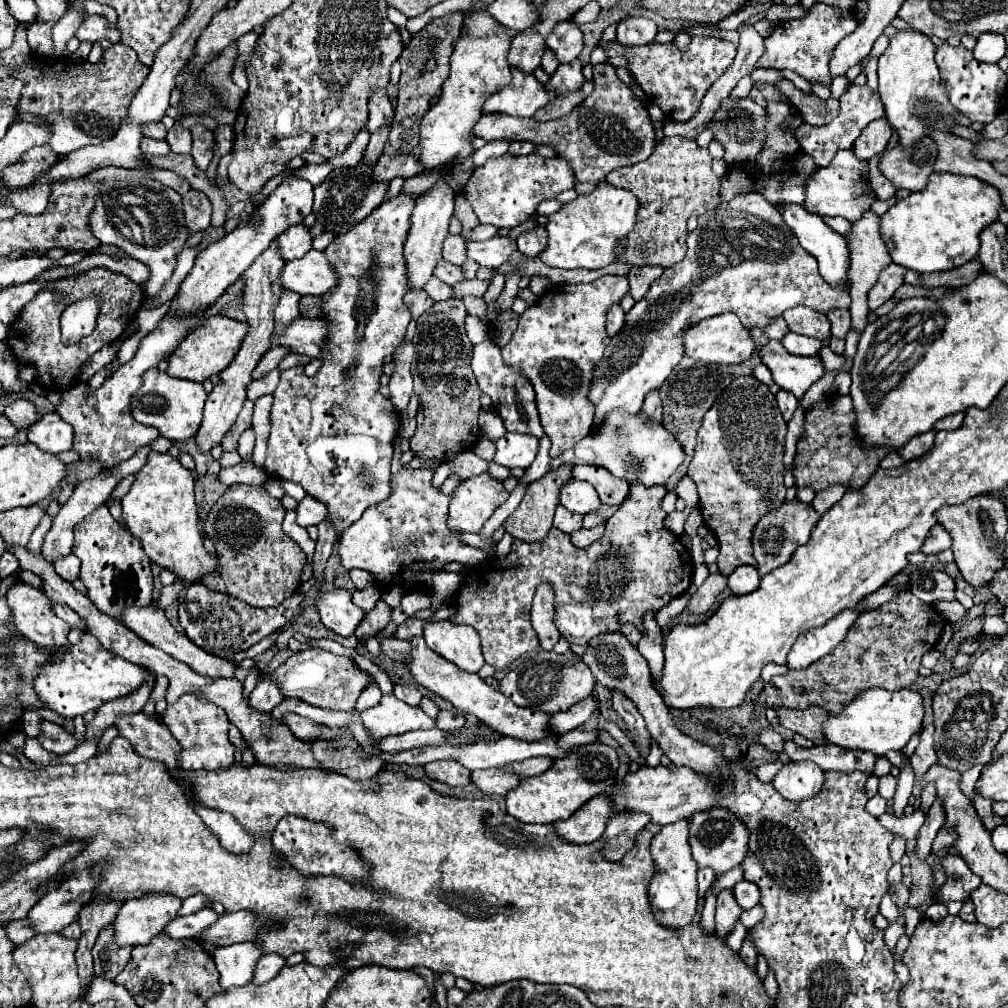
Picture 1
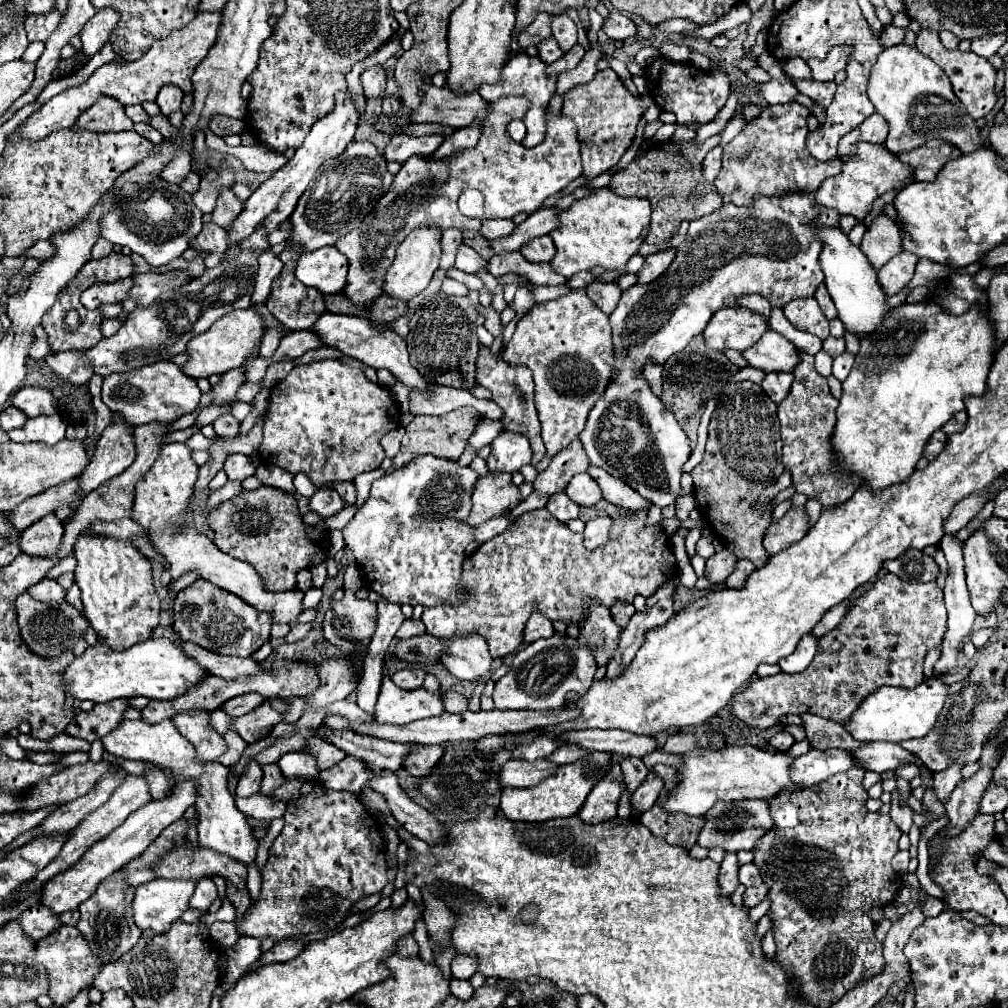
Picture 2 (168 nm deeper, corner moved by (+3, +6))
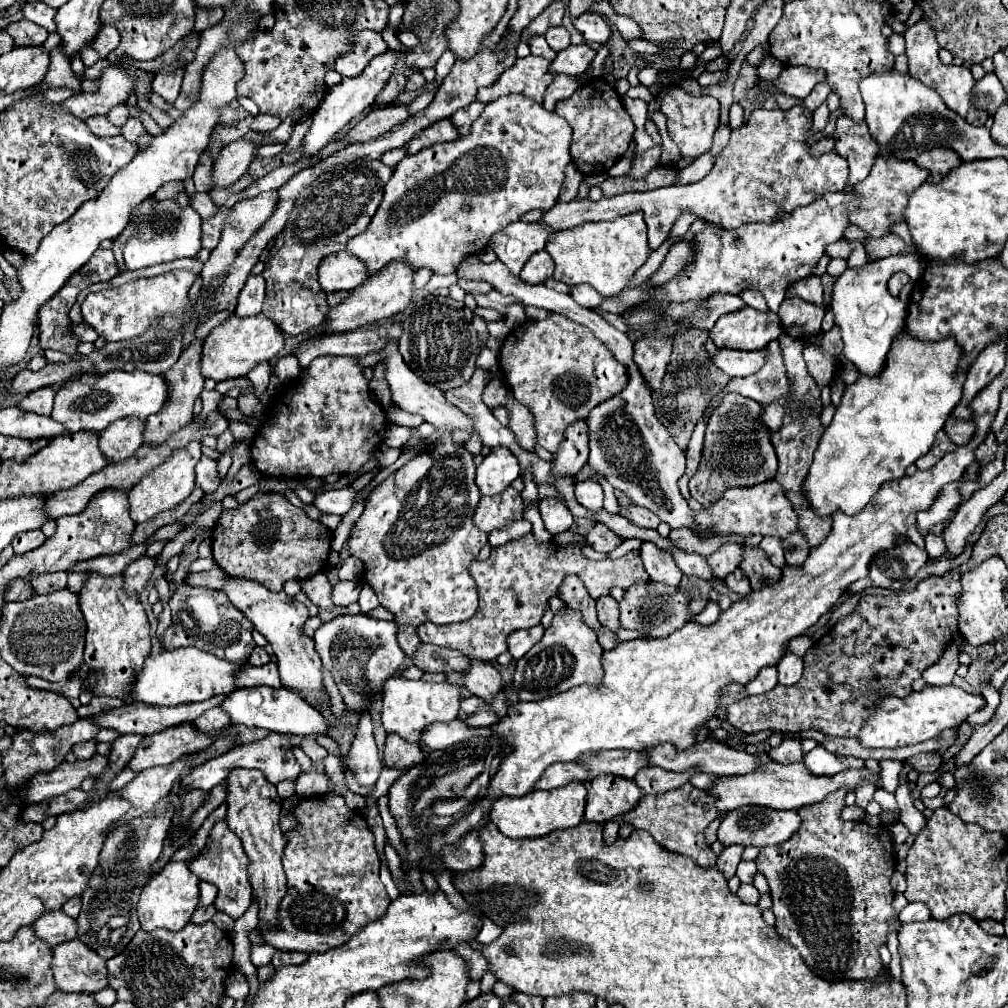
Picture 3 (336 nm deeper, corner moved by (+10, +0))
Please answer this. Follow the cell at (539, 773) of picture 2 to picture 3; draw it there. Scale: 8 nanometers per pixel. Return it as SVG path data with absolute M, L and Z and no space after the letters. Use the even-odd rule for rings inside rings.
M559 762L559 764L551 764L551 768L547 768L547 772L543 772L543 776L539 778L539 782L535 784L535 790L551 790L551 788L559 788L565 786L567 782L589 782L589 774L585 768L581 768L579 764L571 764L571 762Z

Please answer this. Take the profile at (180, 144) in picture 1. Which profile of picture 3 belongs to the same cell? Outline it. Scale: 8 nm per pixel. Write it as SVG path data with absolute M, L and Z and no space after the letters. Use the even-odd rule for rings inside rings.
M177 68L175 72L159 72L155 76L155 82L151 84L151 92L173 104L181 88L181 78L183 78L183 68Z

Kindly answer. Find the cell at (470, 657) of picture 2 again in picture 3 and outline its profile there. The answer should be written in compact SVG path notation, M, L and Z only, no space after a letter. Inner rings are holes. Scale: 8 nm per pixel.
M471 660L471 668L463 674L463 682L471 694L483 700L493 698L503 688L499 670L483 660Z

